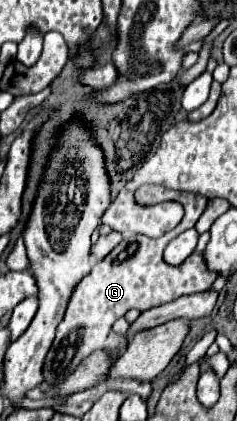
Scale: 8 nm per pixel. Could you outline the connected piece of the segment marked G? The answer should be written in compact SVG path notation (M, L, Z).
M141 186L135 193L135 201L141 205L155 205L158 196L164 196L166 201L178 201L184 207L184 217L176 225L176 229L168 231L166 235L158 239L150 239L146 235L132 235L126 237L116 249L112 249L102 261L98 261L92 271L74 287L72 297L66 307L66 315L62 323L56 329L54 343L46 355L42 375L48 385L60 385L70 373L76 371L76 367L94 351L106 351L114 357L122 355L128 347L128 341L124 336L112 335L112 325L116 319L124 317L126 311L138 309L146 311L152 307L158 307L162 303L174 301L182 295L198 293L210 289L210 285L216 281L218 273L210 271L202 253L192 253L188 259L184 259L180 265L170 265L164 261L164 249L166 245L178 237L188 227L194 227L200 213L206 207L206 199L196 193L182 193L182 191L170 191L162 186Z

